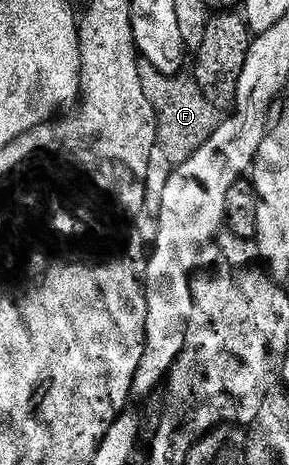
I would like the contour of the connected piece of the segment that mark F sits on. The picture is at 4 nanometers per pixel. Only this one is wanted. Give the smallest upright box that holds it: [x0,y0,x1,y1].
[139,62,217,165]

